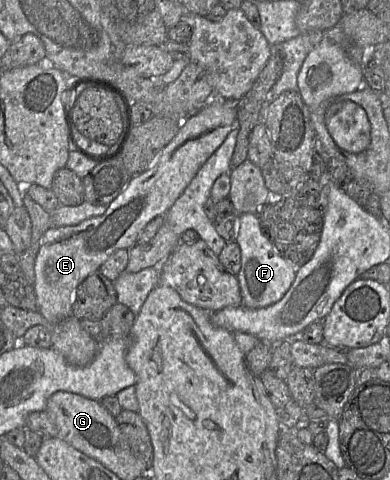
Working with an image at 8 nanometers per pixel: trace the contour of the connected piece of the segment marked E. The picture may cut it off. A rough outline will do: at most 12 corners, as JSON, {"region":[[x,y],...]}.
{"region":[[215,96],[104,214],[50,227],[37,311],[71,315],[78,285],[165,216],[237,127]]}

